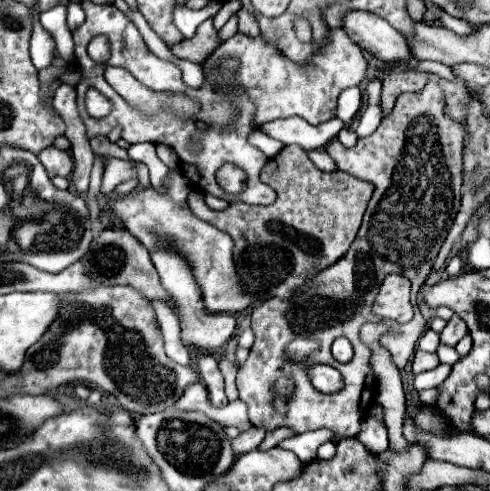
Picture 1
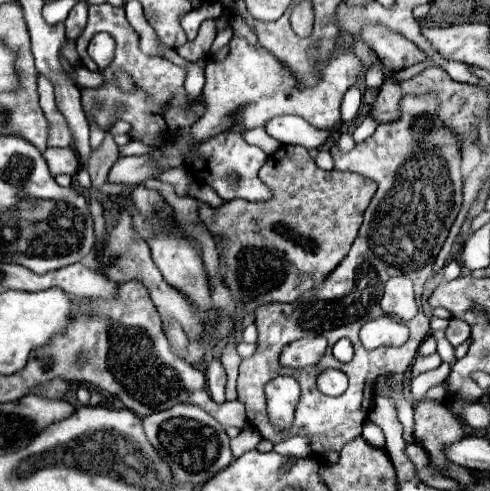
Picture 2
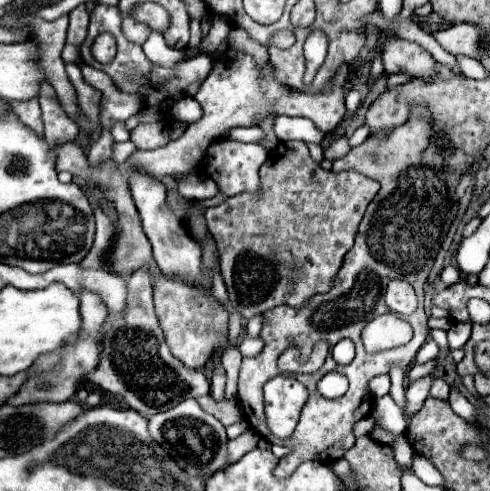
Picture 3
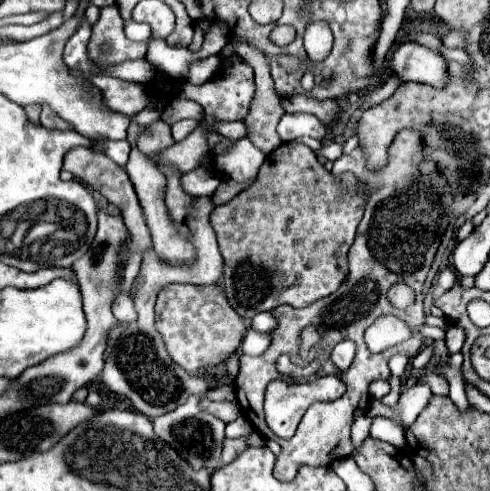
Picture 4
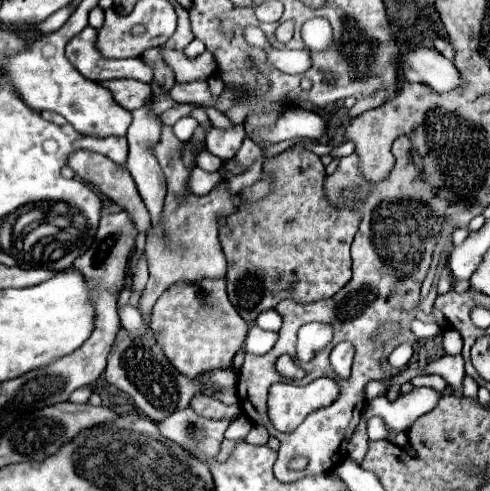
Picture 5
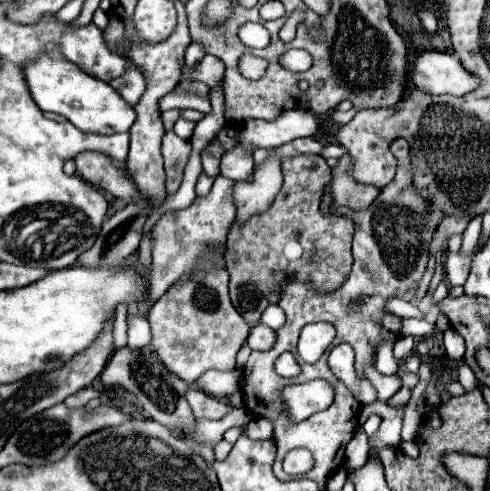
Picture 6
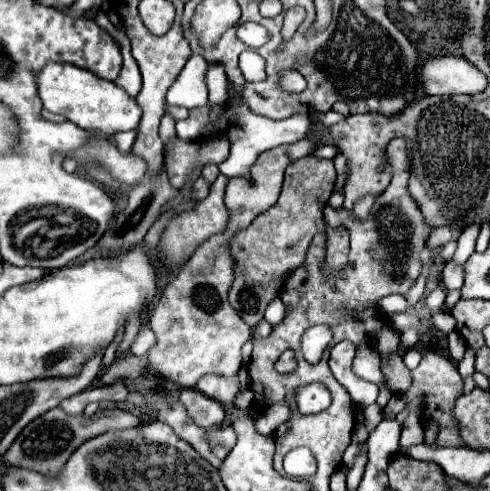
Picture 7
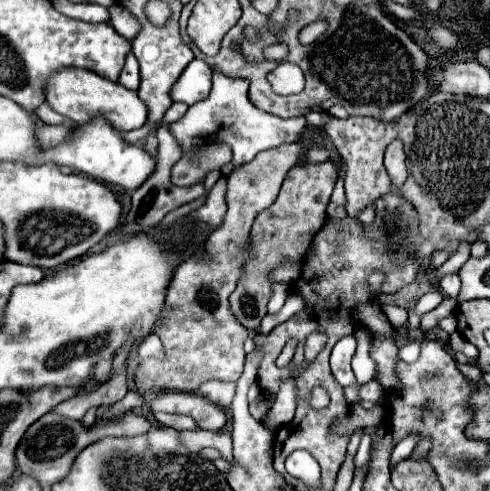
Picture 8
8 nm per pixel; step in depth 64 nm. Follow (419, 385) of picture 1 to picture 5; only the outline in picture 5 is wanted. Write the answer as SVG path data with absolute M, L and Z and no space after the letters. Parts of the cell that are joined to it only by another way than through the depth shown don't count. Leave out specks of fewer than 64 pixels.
M414 388L402 394L396 402L388 402L384 396L374 398L366 404L362 418L368 420L372 416L380 416L392 432L402 432L408 430L416 422L416 418L430 412L436 406L438 398L440 394L432 388Z

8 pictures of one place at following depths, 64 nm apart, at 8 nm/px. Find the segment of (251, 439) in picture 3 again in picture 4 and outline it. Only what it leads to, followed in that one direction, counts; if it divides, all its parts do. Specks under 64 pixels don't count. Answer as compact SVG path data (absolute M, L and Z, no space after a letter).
M248 436L236 438L236 440L224 440L224 450L222 450L222 464L230 464L232 460L236 460L236 456L240 452L244 452L244 448L248 448Z

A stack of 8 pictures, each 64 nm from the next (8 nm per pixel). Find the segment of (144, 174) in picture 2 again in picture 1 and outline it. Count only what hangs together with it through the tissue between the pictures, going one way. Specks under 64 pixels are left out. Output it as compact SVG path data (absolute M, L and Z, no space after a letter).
M104 158L104 174L102 174L102 194L110 194L118 184L136 178L132 162L118 160L118 158Z

